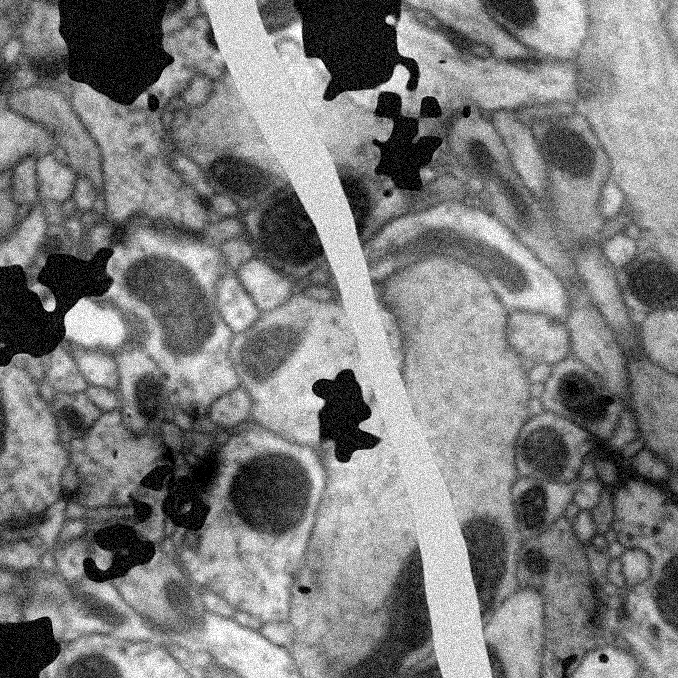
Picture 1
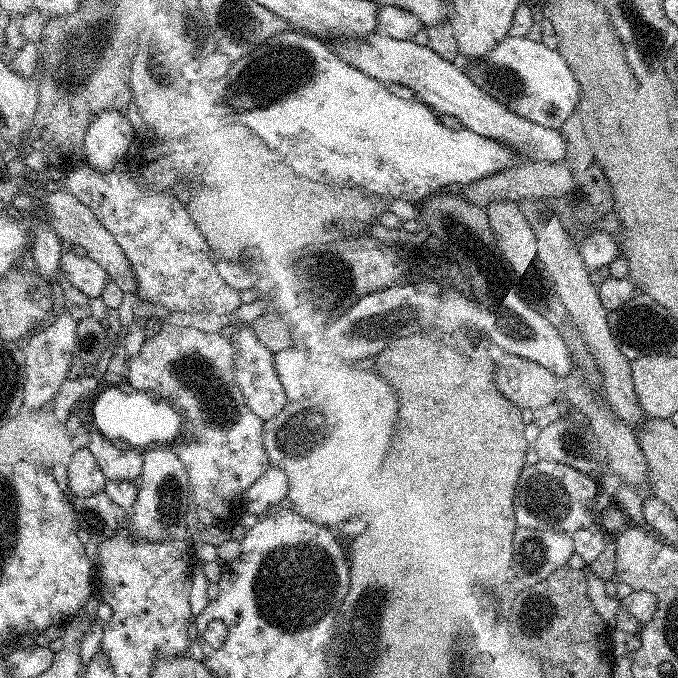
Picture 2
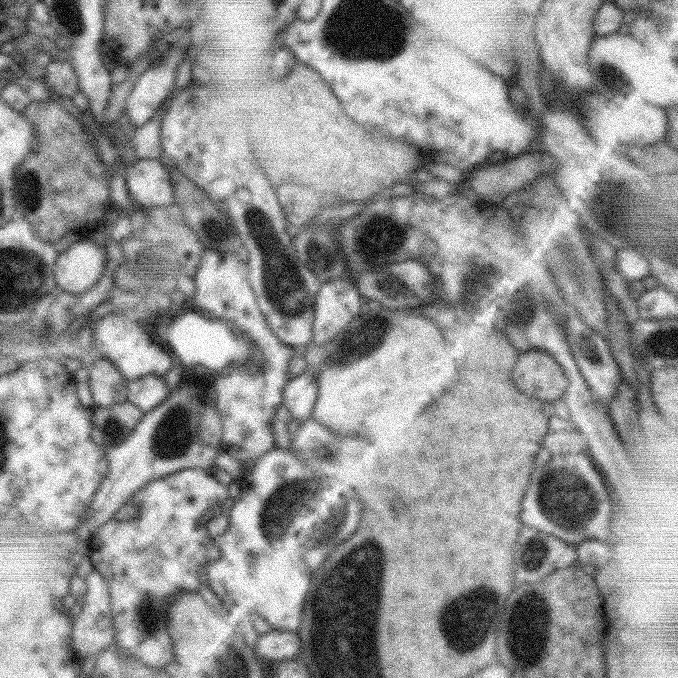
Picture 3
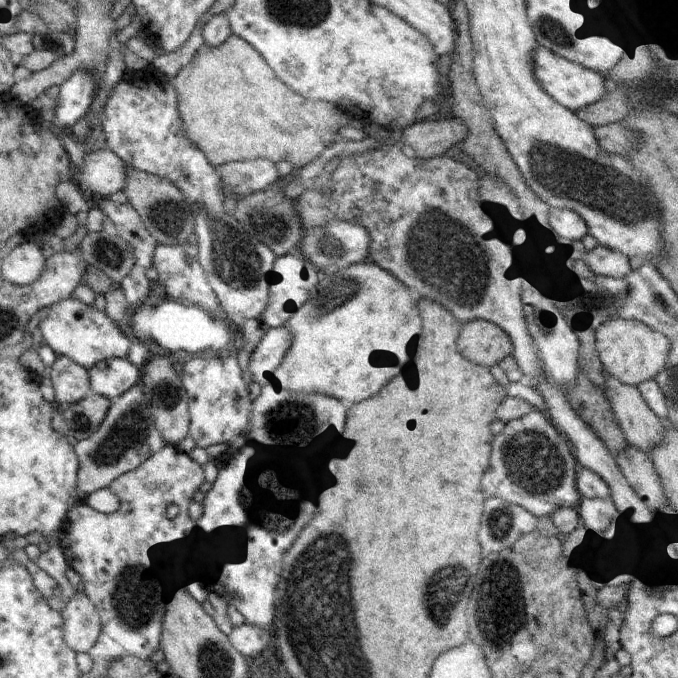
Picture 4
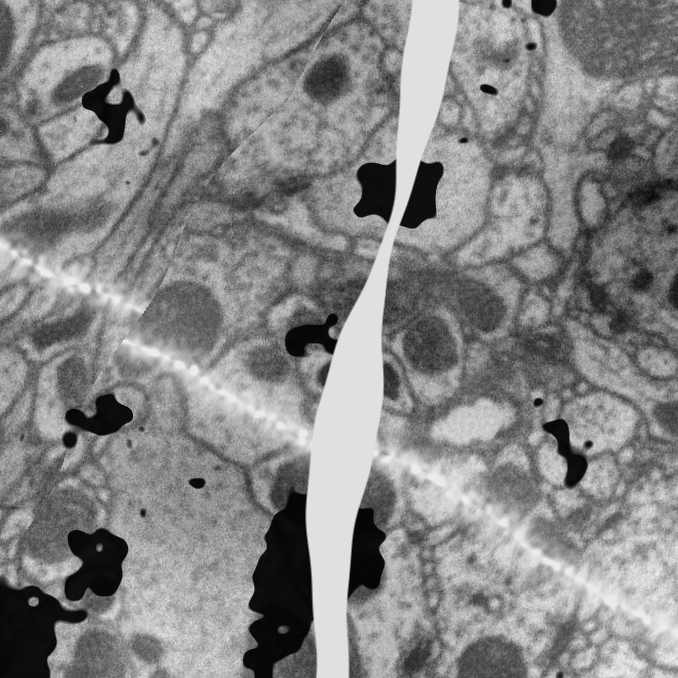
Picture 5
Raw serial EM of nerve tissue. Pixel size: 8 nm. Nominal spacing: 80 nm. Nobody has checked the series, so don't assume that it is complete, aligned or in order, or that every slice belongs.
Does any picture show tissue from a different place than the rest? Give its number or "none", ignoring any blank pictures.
none

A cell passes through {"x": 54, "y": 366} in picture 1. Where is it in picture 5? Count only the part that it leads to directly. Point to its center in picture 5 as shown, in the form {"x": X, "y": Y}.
{"x": 597, "y": 478}

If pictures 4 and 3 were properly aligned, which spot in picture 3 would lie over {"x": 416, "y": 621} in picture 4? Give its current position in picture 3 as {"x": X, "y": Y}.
{"x": 436, "y": 647}

